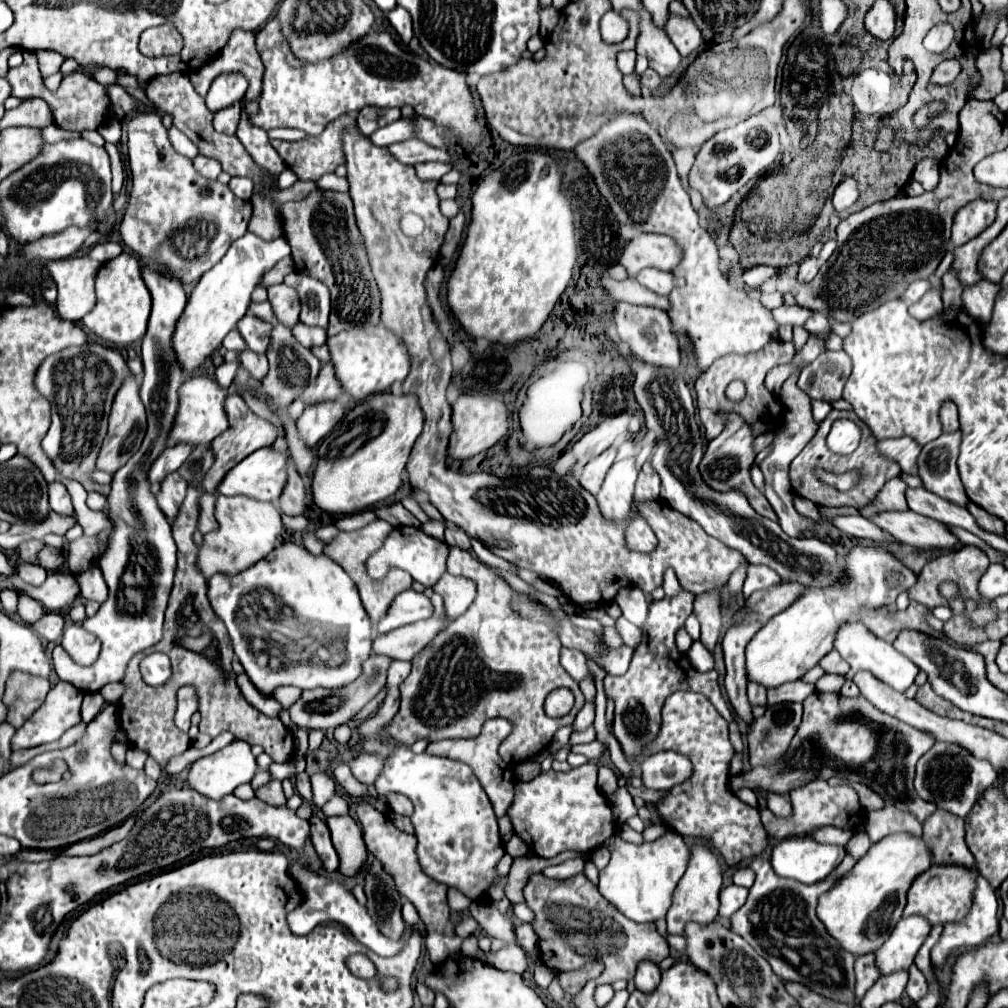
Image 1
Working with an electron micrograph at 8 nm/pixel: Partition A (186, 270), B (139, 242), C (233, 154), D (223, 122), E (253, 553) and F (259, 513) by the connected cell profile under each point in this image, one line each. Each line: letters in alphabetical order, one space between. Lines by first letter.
A B
C
D
E F

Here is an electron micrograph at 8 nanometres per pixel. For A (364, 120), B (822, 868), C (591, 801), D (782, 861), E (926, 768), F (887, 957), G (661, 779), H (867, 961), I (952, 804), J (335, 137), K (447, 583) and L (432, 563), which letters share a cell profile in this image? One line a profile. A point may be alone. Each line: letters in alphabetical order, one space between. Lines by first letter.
A
B D
C
E I
F
G
H
J
K
L

